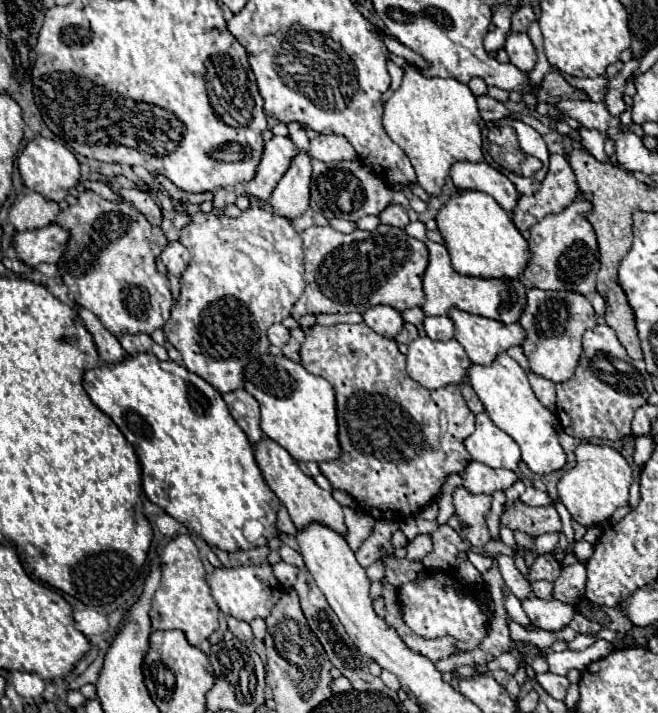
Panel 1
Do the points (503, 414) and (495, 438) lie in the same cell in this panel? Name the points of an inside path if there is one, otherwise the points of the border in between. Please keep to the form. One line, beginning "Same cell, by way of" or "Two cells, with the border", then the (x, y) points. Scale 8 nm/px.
Two cells, with the border (485, 411), (488, 413), (490, 420), (500, 430), (506, 432), (510, 438), (516, 441), (521, 450), (521, 460)

